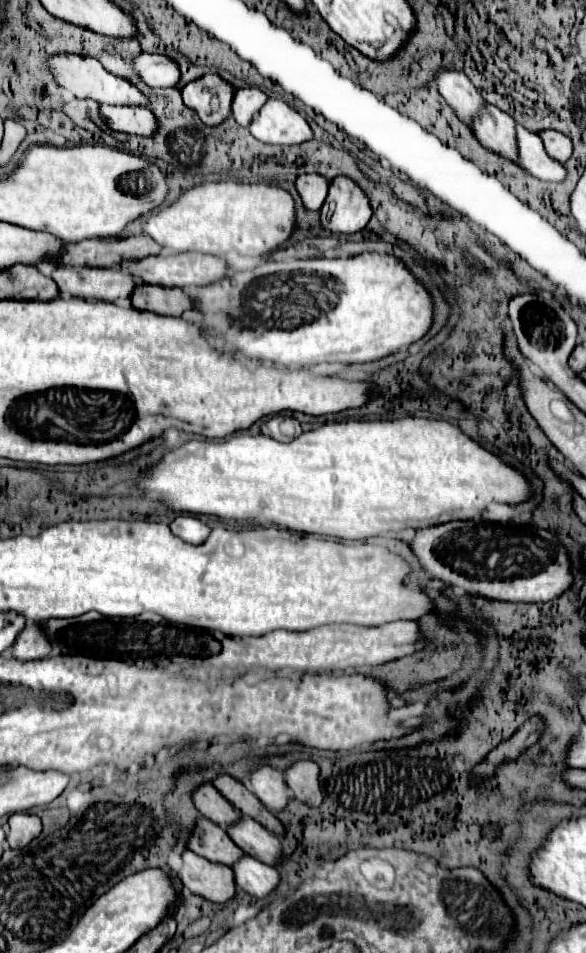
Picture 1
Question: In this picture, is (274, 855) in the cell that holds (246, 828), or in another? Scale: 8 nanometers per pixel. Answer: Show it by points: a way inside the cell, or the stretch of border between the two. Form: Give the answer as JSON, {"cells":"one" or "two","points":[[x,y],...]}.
{"cells":"one","points":[[259,843]]}

